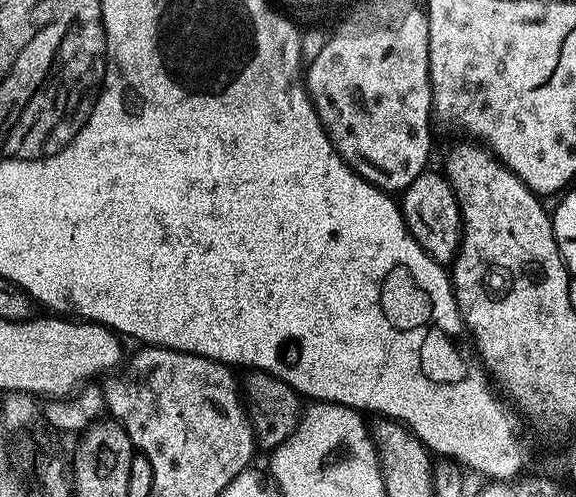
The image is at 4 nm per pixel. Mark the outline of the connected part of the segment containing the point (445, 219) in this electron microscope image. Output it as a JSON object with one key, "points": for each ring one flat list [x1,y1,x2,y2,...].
{"points":[[426,170,400,193,401,213,410,234,419,242,419,246,438,264,445,266,457,255,457,249,463,235,461,208,457,204,457,193,453,185,440,171]]}

